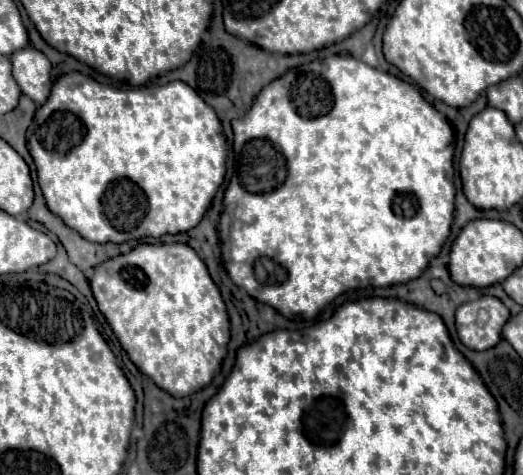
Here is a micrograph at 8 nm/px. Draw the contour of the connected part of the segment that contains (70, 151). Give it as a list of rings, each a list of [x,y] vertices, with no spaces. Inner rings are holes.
[[[77,71],[65,73],[55,81],[47,103],[37,109],[35,119],[33,119],[31,127],[27,129],[27,147],[29,147],[29,153],[33,153],[33,161],[37,167],[37,181],[45,195],[47,207],[55,215],[59,215],[63,219],[63,223],[67,227],[71,227],[73,231],[77,231],[83,239],[95,241],[95,243],[125,243],[125,241],[133,241],[133,239],[141,239],[141,237],[175,235],[175,233],[193,229],[205,215],[207,207],[211,205],[211,201],[225,177],[227,143],[221,133],[221,123],[219,123],[215,111],[183,81],[173,81],[173,83],[161,86],[140,86],[123,91],[123,89],[109,85],[101,85],[95,79],[81,75]]]

